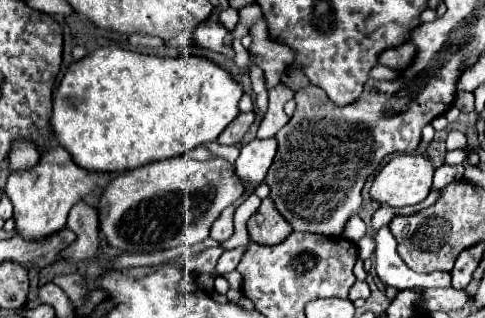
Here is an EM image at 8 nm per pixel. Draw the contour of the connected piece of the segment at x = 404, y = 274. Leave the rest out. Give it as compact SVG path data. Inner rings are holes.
M383 225L377 233L375 233L375 243L377 243L377 251L375 251L375 273L377 277L389 285L395 287L399 291L405 289L429 289L429 287L449 287L451 275L449 273L415 273L411 271L403 259L397 255L397 241L393 239L391 231L387 225Z

